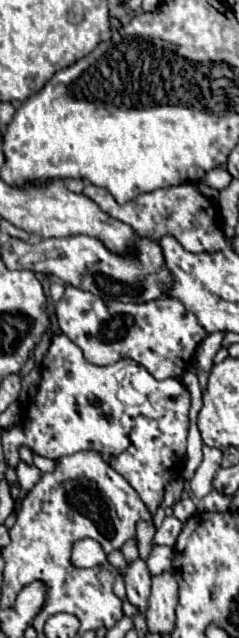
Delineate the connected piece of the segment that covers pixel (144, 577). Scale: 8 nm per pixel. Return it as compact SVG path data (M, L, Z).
M137 559L127 567L125 575L125 589L127 589L127 599L131 605L137 607L139 615L145 615L147 609L147 599L149 599L149 589L151 589L151 575L147 571L145 561Z

